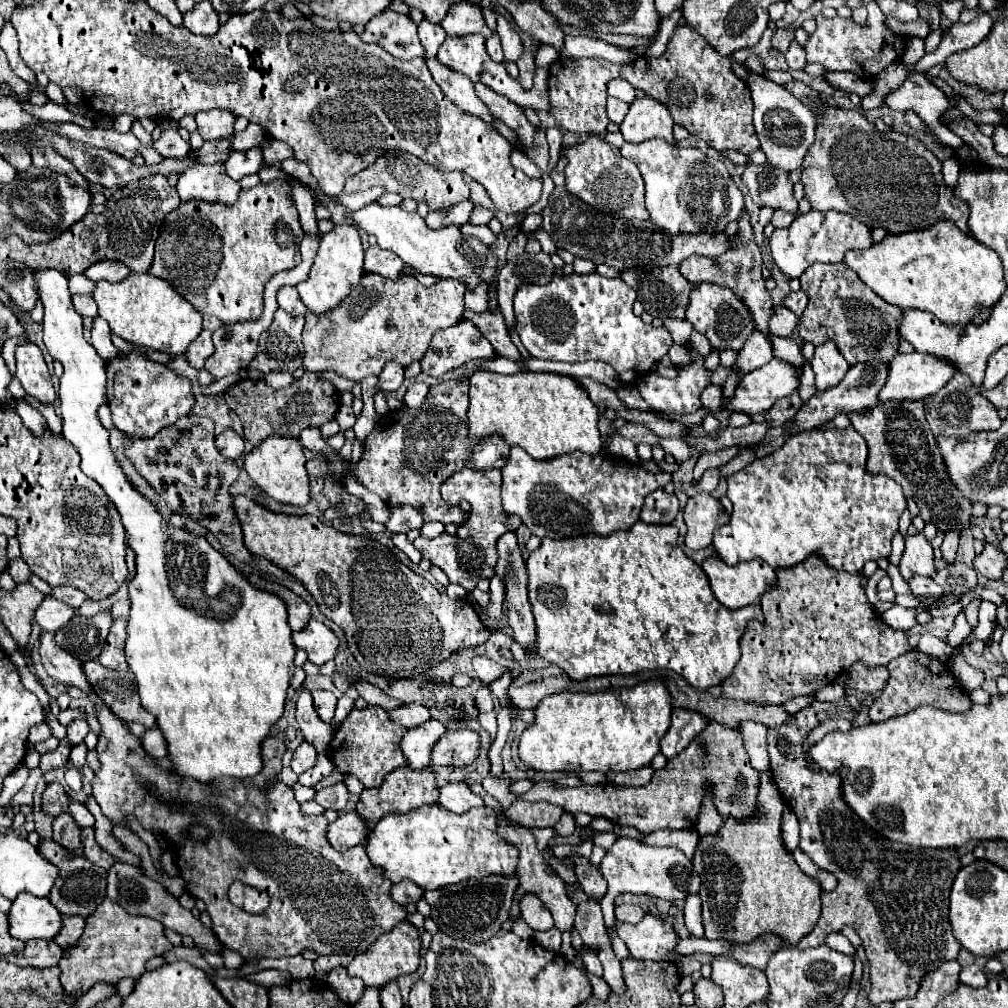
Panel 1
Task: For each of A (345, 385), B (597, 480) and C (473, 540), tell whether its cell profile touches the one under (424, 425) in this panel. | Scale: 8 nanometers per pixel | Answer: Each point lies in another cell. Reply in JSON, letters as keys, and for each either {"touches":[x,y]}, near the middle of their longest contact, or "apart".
{"A":"apart","B":{"touches":[507,457]},"C":{"touches":[458,471]}}

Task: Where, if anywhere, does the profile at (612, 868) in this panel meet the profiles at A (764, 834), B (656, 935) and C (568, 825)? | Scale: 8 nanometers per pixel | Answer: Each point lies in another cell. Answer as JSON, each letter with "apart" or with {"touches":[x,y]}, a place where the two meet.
{"A":{"touches":[697,874]},"B":{"touches":[621,938]},"C":"apart"}

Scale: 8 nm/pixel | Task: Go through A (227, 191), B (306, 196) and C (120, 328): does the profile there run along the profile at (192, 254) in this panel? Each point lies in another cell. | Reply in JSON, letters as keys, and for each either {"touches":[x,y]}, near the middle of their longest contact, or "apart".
{"A":{"touches":[213,201]},"B":{"touches":[297,209]},"C":{"touches":[176,291]}}

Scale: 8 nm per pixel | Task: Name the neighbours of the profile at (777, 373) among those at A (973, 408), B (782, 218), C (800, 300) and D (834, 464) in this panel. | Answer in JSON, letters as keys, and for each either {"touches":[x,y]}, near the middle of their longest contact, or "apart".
{"A":"apart","B":"apart","C":"apart","D":"apart"}

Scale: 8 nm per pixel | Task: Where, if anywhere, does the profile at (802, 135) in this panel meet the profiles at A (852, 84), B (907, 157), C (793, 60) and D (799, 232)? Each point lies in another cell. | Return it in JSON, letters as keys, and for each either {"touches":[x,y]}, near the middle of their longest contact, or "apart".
{"A":"apart","B":{"touches":[811,113]},"C":"apart","D":"apart"}

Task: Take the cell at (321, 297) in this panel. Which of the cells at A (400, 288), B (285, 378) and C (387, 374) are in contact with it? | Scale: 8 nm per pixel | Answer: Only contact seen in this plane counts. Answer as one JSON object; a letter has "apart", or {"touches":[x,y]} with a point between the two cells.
{"A":{"touches":[339,302]},"B":"apart","C":"apart"}

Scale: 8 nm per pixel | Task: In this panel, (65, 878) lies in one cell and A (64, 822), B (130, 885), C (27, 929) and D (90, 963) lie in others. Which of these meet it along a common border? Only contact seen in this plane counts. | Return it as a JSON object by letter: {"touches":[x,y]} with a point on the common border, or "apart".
{"A":{"touches":[66,849]},"B":{"touches":[106,884]},"C":{"touches":[54,905]},"D":{"touches":[96,909]}}

